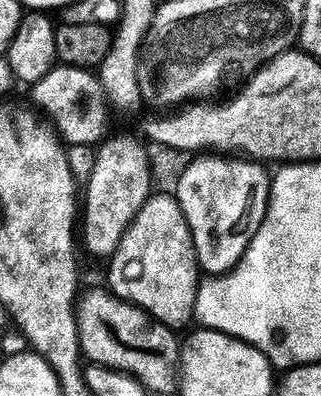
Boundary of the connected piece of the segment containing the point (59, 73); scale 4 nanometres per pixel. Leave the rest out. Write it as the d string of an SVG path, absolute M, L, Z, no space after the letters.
M59 64L52 68L45 78L38 80L30 92L32 98L35 99L34 107L36 109L44 108L47 111L46 119L68 145L92 144L95 146L108 135L109 103L99 77L94 71Z

